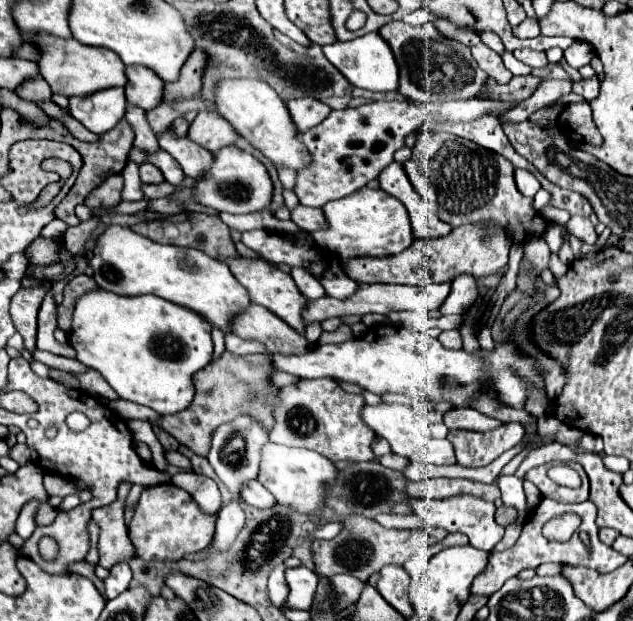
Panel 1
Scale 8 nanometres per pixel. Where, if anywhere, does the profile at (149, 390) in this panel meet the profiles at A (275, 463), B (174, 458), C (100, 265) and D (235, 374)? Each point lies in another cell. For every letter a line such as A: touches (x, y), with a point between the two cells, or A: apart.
A: apart
B: apart
C: touches (160, 298)
D: touches (191, 386)

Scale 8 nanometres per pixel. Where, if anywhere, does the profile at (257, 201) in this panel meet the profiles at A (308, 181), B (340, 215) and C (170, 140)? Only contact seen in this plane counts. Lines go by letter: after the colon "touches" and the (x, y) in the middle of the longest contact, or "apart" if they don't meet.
A: apart
B: apart
C: touches (208, 167)

